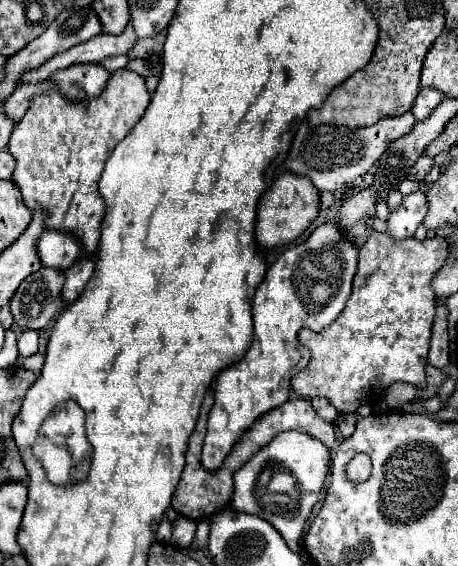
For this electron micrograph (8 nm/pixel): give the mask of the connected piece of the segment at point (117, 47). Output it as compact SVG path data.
M132 22L124 28L122 34L112 36L112 34L98 34L92 40L72 46L70 50L58 52L54 58L46 60L46 64L42 64L36 70L24 72L22 78L18 80L18 86L22 84L40 84L44 80L48 80L56 70L64 70L72 64L84 64L84 62L100 62L104 58L110 56L120 56L120 54L128 54L134 44L136 44L138 36L134 32Z

